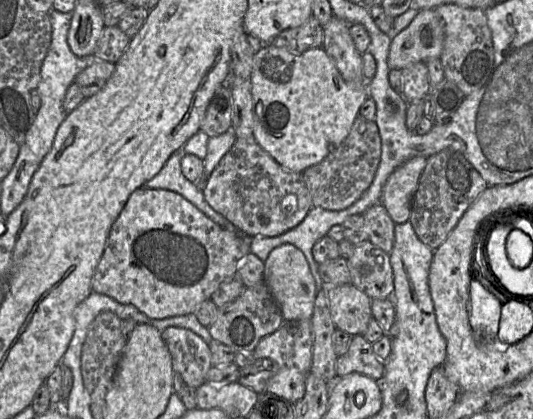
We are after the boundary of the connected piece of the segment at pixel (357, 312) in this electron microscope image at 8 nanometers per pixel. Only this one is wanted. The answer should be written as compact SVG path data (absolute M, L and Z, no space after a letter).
M325 285L335 329L350 336L363 335L372 318L372 299L355 285Z

